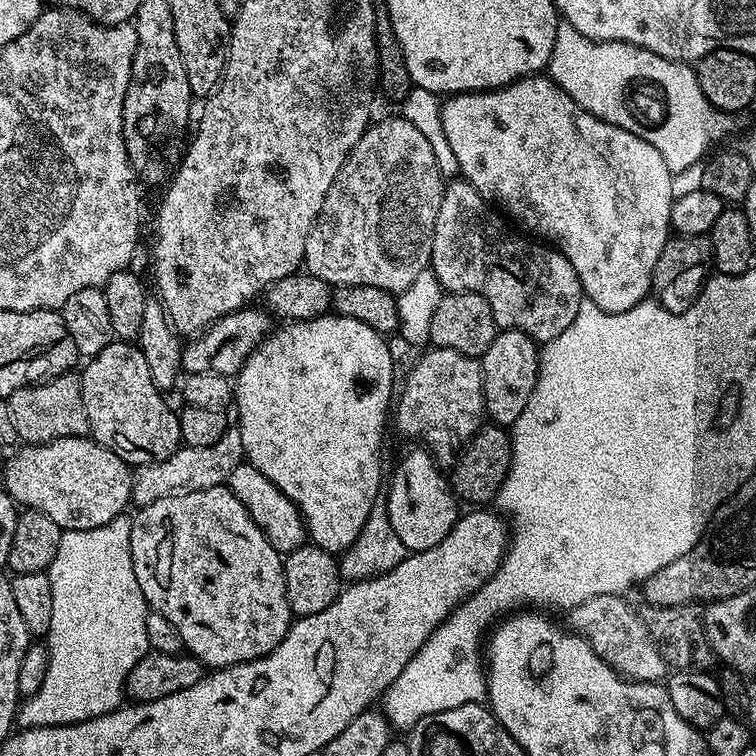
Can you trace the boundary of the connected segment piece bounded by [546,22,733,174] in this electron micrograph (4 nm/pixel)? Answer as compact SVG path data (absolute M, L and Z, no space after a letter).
M560 22L556 26L554 50L548 59L546 72L564 93L578 102L582 110L613 123L614 126L622 127L654 146L662 154L666 166L675 174L700 164L716 148L714 146L719 140L727 141L732 134L728 128L724 128L724 124L728 124L728 119L733 116L731 112L716 116L716 107L709 102L706 94L702 94L695 67L687 68L686 65L677 63L677 59L659 56L624 41L591 40L572 24Z

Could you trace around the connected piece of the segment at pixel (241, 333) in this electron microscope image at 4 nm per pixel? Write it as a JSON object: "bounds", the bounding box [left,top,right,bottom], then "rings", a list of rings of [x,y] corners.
{"bounds":[182,306,274,378],"rings":[[[245,306],[237,312],[226,314],[221,320],[215,320],[195,338],[189,339],[182,348],[182,364],[188,372],[217,372],[232,378],[242,370],[242,366],[252,352],[273,331],[274,316],[264,306]]]}

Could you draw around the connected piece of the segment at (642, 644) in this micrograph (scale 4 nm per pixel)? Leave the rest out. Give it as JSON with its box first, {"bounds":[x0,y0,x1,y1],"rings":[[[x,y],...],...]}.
{"bounds":[569,595,668,683],"rings":[[[595,595],[594,598],[569,609],[569,627],[589,640],[593,650],[625,679],[659,683],[668,674],[667,657],[656,644],[651,630],[619,595]]]}

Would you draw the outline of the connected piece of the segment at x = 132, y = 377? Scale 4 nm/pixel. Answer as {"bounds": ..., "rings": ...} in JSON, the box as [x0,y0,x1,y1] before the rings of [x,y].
{"bounds":[80,339,182,466],"rings":[[[113,339],[106,350],[91,357],[80,376],[80,384],[84,387],[84,409],[88,415],[88,426],[92,439],[107,448],[113,448],[130,466],[153,464],[159,460],[170,458],[182,447],[180,439],[180,417],[170,405],[164,401],[165,393],[156,387],[154,378],[148,374],[146,358],[143,350],[135,343]]]}

